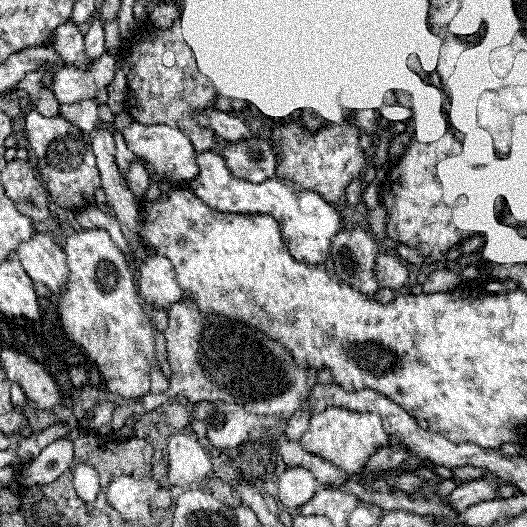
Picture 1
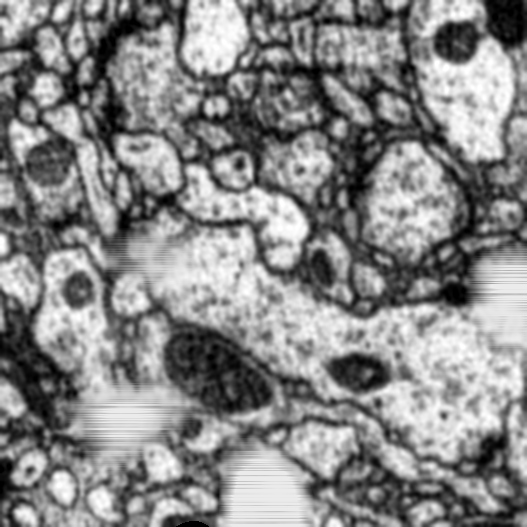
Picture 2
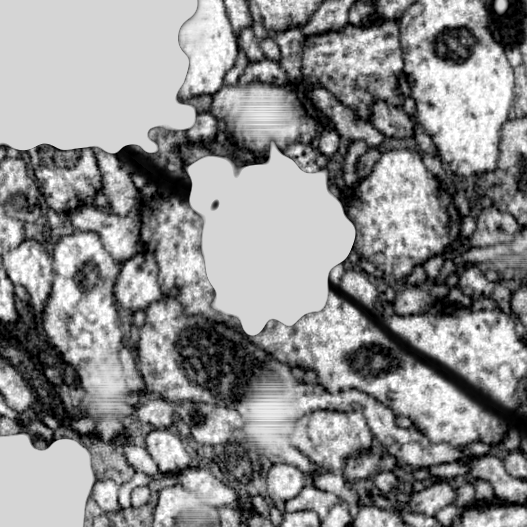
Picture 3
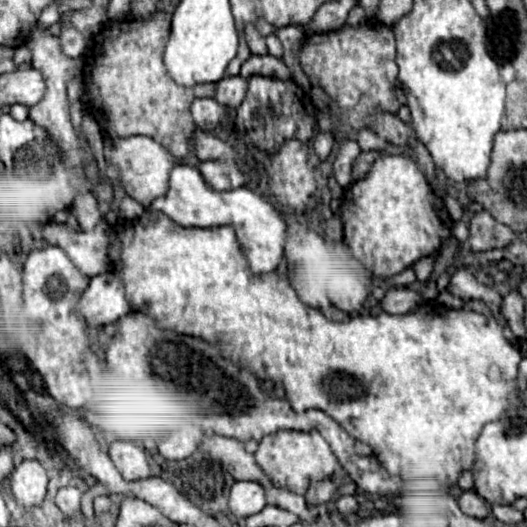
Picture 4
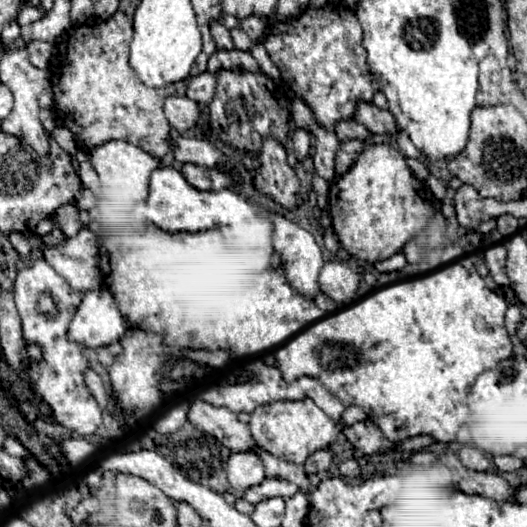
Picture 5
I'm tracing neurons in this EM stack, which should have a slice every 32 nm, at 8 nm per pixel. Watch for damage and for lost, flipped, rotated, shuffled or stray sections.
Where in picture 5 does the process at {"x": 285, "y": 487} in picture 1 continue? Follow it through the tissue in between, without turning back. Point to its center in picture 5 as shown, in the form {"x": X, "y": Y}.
{"x": 245, "y": 470}

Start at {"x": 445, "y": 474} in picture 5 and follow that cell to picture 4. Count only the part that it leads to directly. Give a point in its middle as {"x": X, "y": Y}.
{"x": 438, "y": 525}

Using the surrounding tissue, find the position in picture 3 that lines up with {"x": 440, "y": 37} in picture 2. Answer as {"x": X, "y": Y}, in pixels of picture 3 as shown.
{"x": 436, "y": 42}

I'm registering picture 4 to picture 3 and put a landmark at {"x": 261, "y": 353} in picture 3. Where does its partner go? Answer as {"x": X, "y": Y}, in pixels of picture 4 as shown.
{"x": 231, "y": 368}

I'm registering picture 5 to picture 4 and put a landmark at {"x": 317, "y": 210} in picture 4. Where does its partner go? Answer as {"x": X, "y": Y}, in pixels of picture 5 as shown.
{"x": 304, "y": 207}

